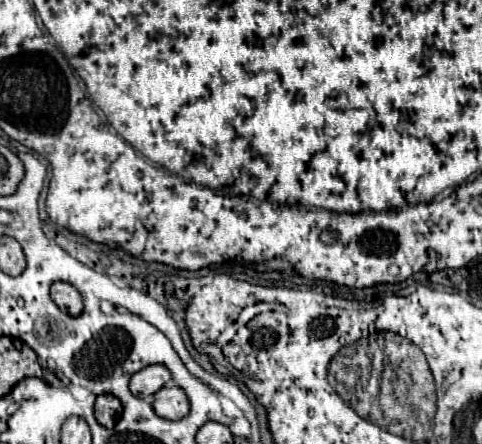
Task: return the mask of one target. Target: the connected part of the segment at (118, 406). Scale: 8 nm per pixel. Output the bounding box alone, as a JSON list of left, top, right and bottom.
[96,394,122,428]

